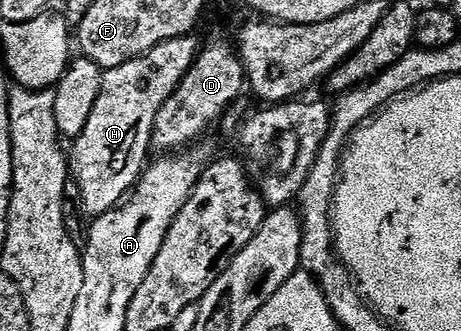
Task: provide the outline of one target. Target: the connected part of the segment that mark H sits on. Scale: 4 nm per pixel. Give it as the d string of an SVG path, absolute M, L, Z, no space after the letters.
M189 34L165 41L125 65L104 71L101 97L97 97L93 117L89 117L85 133L73 140L75 148L69 151L69 171L91 217L120 206L138 184L149 163L147 154L153 151L151 135L155 132L157 113L161 113L161 105L169 101L200 55L201 43L195 38Z

